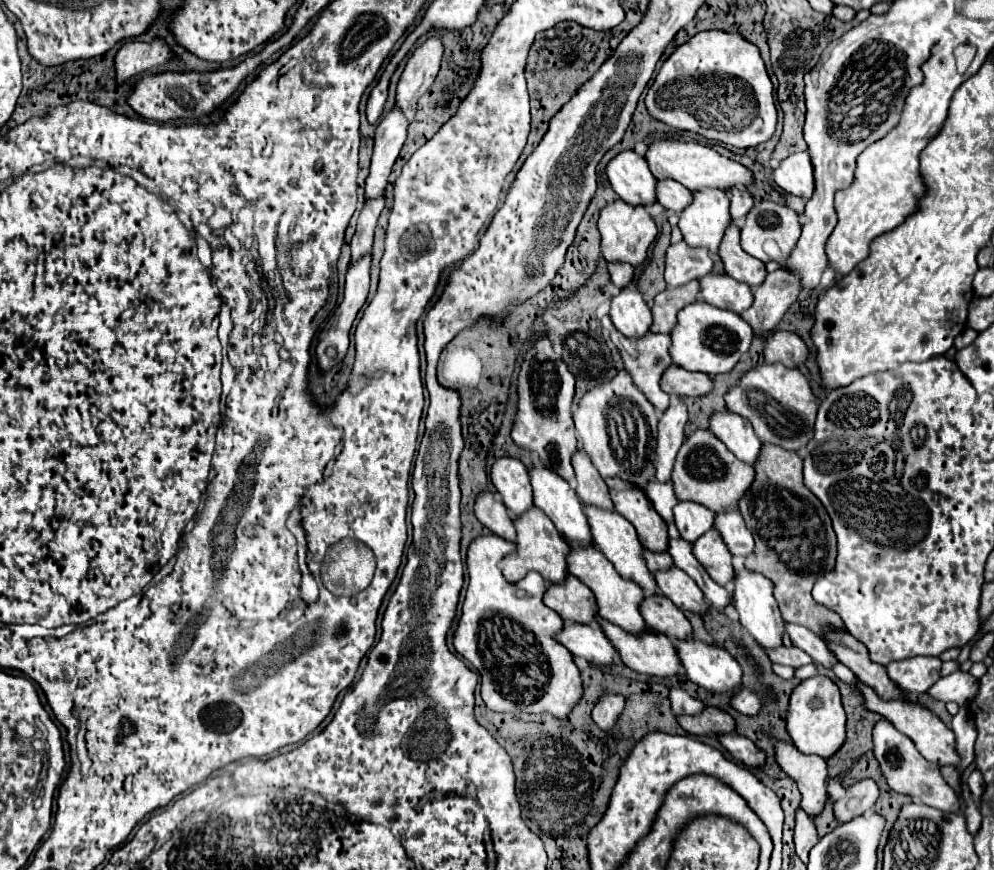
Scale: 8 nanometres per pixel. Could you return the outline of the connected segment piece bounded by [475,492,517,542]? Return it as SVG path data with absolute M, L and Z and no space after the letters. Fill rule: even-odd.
M481 492L479 494L479 498L475 502L475 516L493 534L497 534L497 536L501 536L501 538L505 538L509 542L515 542L517 530L513 526L509 510L491 492Z

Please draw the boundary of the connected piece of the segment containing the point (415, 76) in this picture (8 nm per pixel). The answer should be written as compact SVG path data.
M429 38L425 44L417 46L411 58L407 60L407 66L397 86L397 104L403 110L407 122L413 122L419 98L433 84L439 72L441 56L443 56L443 46L439 38Z

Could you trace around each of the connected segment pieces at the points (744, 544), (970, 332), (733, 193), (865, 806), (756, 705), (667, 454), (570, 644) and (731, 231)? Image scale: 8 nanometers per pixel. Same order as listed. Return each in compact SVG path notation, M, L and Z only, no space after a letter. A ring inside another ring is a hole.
M739 510L719 512L715 516L713 528L719 530L721 538L725 540L725 544L733 556L749 556L755 550L755 540L751 536L751 532L747 530Z
M967 328L961 336L957 336L957 338L955 338L955 348L957 348L957 350L967 348L967 346L969 346L975 338L977 338L977 332L975 332L972 328Z
M731 188L729 200L731 200L731 216L733 216L735 224L743 226L745 216L749 214L749 210L753 206L753 196L743 188Z
M865 778L847 788L847 794L835 802L833 810L839 822L847 822L855 816L861 816L863 812L871 810L879 798L879 786L875 780Z
M741 688L741 692L731 700L731 706L741 714L757 714L761 708L761 700L751 690Z
M679 398L677 406L669 406L663 414L663 418L659 420L659 436L657 436L657 474L655 478L659 482L669 482L671 480L671 470L673 470L673 462L675 456L681 448L683 442L683 428L687 424L687 404Z
M599 622L565 624L557 640L567 646L573 656L581 656L595 666L611 666L617 660L617 650L611 640L607 640Z
M731 224L725 230L725 236L723 236L721 246L719 246L719 256L723 260L725 272L731 278L749 284L751 288L761 286L763 284L763 278L767 278L765 264L759 262L757 258L751 258L741 248L741 244L739 244L739 228L735 224Z

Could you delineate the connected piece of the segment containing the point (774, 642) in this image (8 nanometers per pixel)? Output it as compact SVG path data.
M749 570L735 574L735 592L733 592L735 610L739 614L739 622L751 632L751 636L765 648L765 650L777 650L783 646L783 634L787 622L779 614L779 604L773 596L773 582L763 578L763 574L755 574Z

